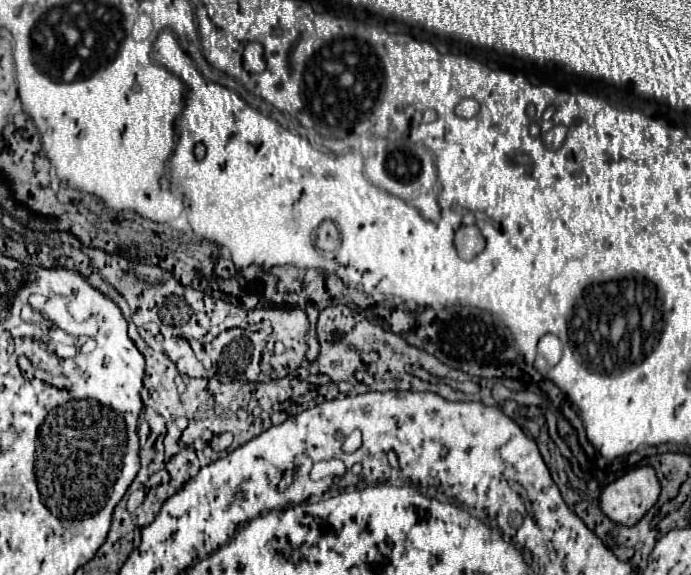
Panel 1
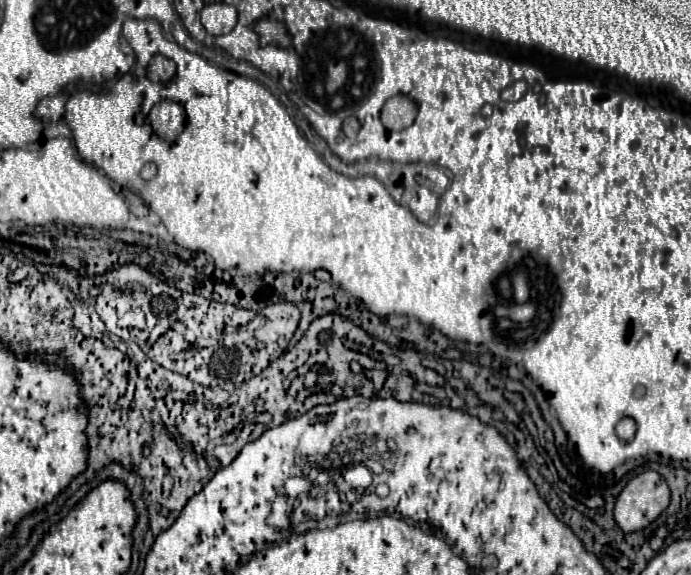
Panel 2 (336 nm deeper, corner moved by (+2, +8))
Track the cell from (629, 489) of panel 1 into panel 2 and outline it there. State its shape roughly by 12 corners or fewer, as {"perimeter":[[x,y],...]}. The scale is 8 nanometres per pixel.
{"perimeter":[[662,475],[628,481],[614,505],[626,533],[644,529],[670,503]]}

